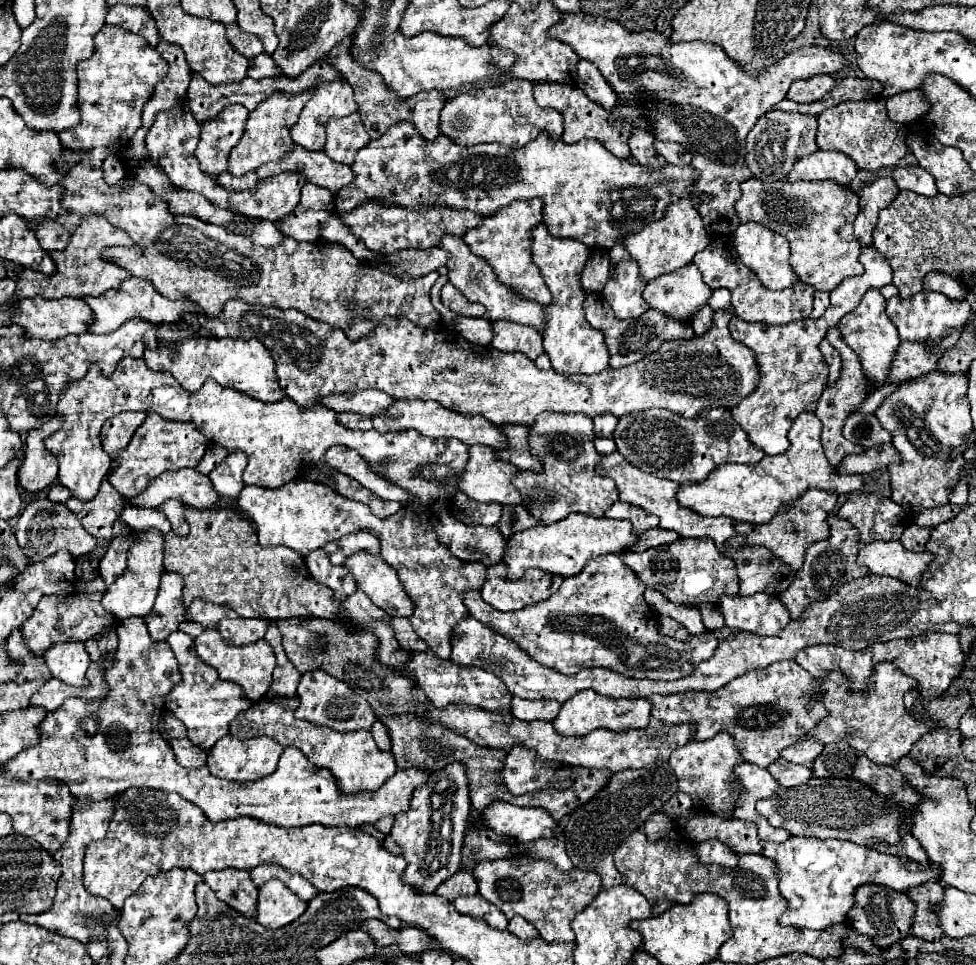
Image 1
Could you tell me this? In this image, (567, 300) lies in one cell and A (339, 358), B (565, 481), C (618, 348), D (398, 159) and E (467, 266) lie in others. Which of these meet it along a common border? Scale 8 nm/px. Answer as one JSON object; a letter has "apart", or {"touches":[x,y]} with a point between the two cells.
{"A":{"touches":[578,373]},"B":"apart","C":{"touches":[596,328]},"D":{"touches":[564,238]},"E":{"touches":[545,319]}}

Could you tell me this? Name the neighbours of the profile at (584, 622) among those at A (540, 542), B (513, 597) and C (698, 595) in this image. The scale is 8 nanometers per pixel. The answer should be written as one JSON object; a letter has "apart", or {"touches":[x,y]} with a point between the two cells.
{"A":{"touches":[592,561]},"B":{"touches":[523,606]},"C":{"touches":[632,570]}}

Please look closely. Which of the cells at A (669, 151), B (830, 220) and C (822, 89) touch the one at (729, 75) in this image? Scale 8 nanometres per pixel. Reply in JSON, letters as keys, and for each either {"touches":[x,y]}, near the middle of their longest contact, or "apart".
{"A":{"touches":[680,144]},"B":{"touches":[738,199]},"C":{"touches":[804,79]}}

